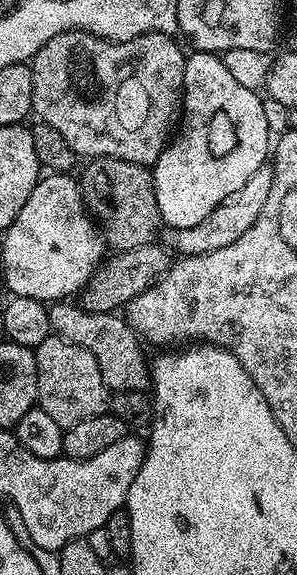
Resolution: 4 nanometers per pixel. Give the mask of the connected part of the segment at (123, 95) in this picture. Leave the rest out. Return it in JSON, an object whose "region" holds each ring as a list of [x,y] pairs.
{"region":[[[68,30],[59,36],[51,36],[51,40],[47,40],[47,44],[43,44],[43,48],[39,48],[31,59],[33,67],[33,114],[40,121],[45,122],[51,128],[55,128],[55,132],[59,132],[59,136],[63,136],[63,140],[67,140],[67,144],[71,144],[71,148],[82,159],[118,158],[119,160],[134,162],[140,166],[152,167],[153,163],[157,162],[159,156],[165,151],[171,138],[171,131],[175,126],[175,119],[183,106],[187,54],[186,51],[183,52],[177,47],[177,40],[176,37],[167,34],[144,34],[126,42],[110,42],[107,38],[98,38],[97,35],[89,34],[85,30]]]}

